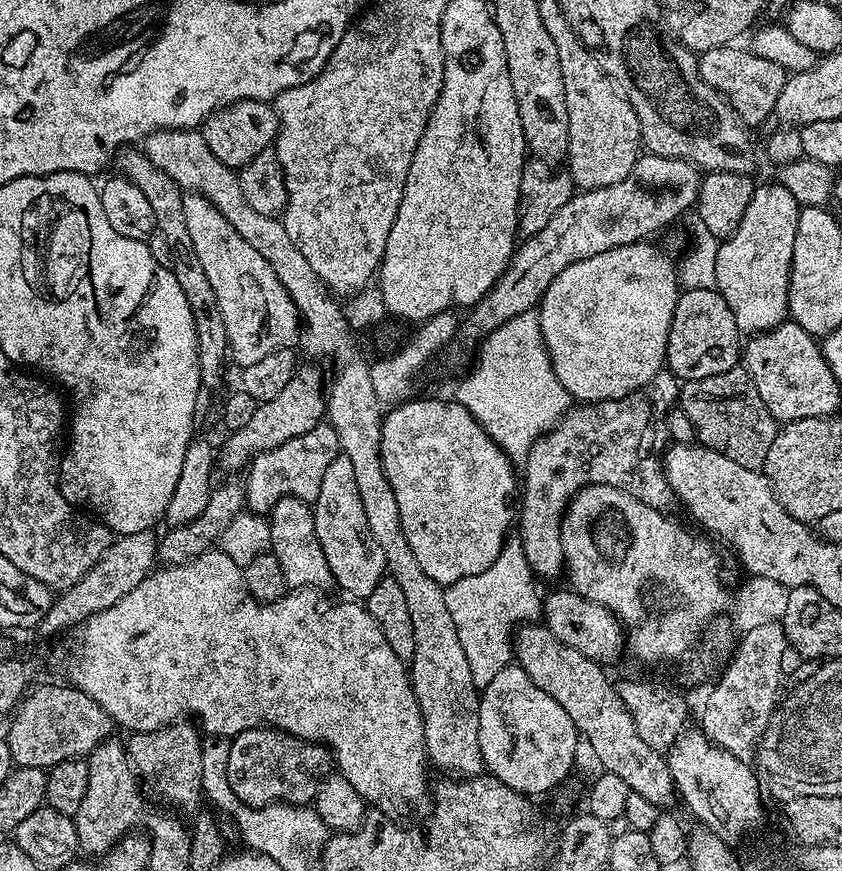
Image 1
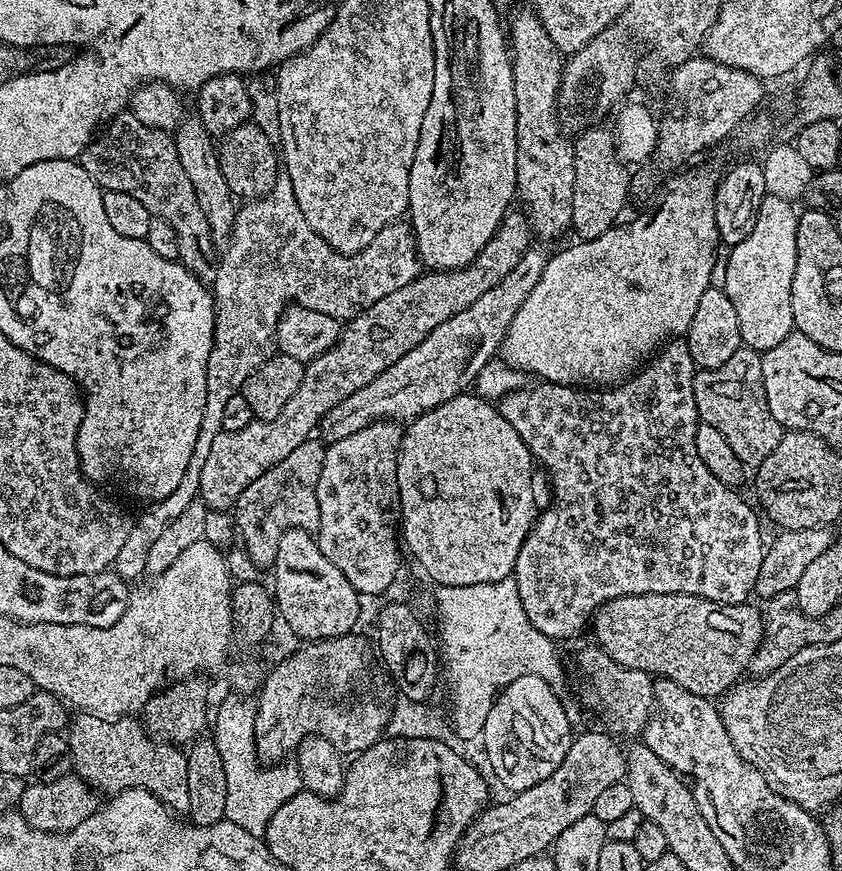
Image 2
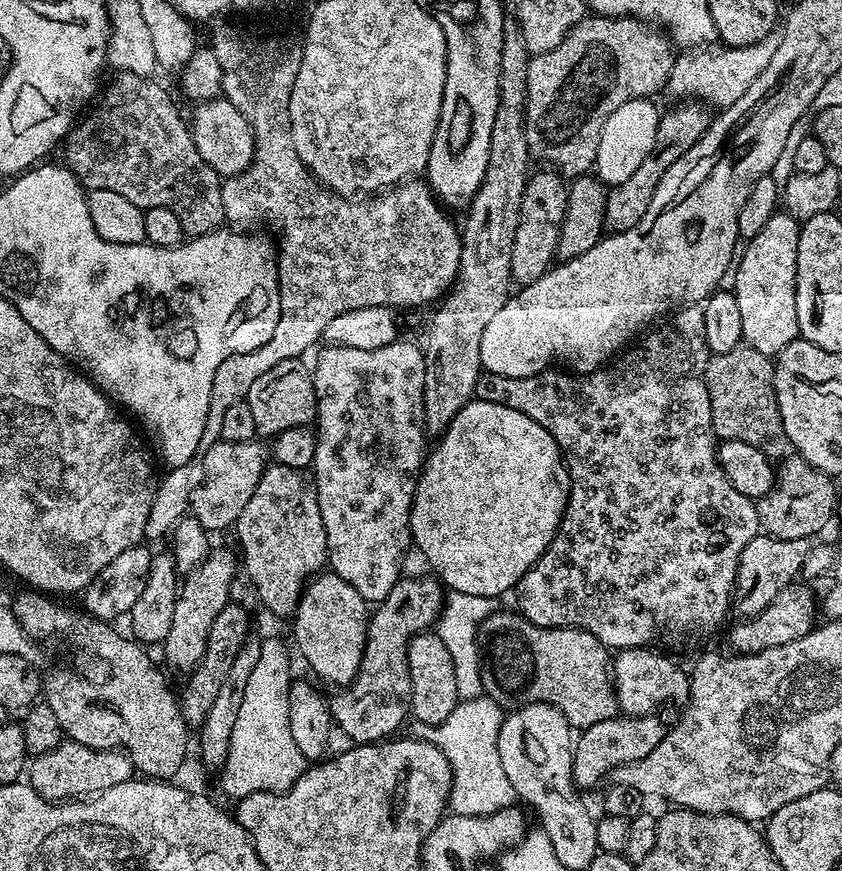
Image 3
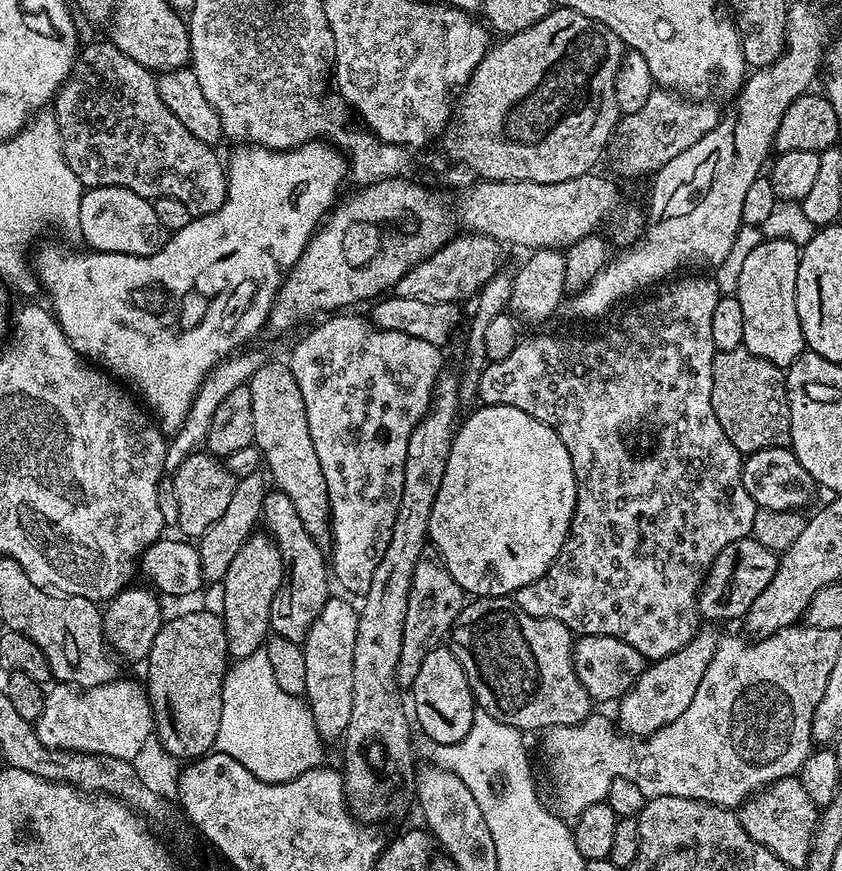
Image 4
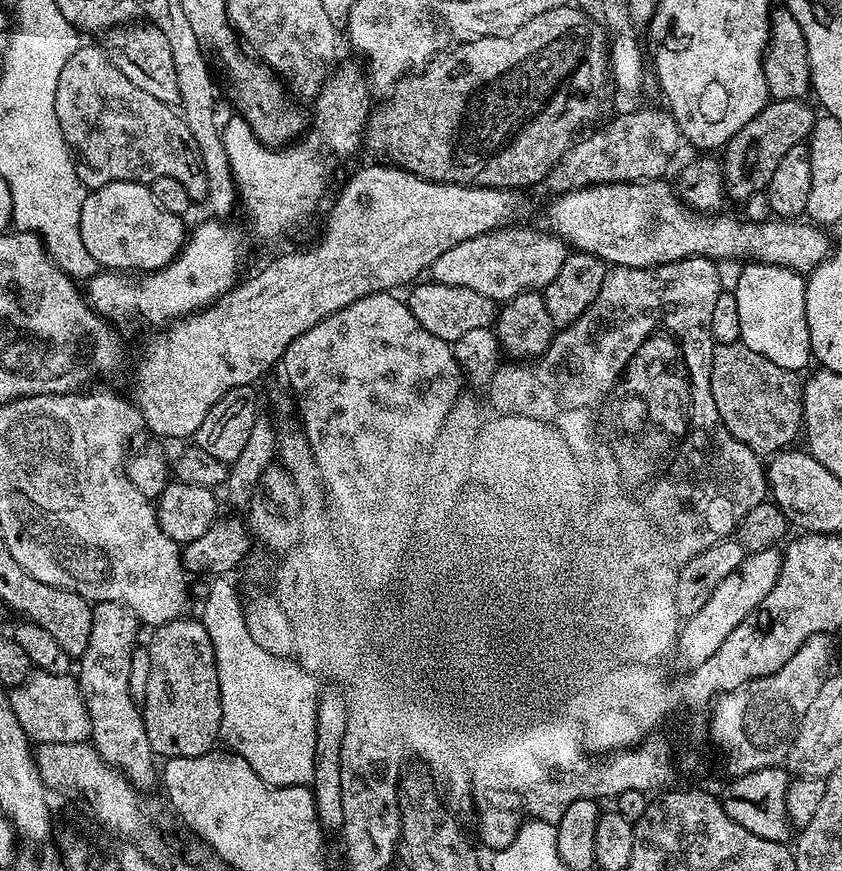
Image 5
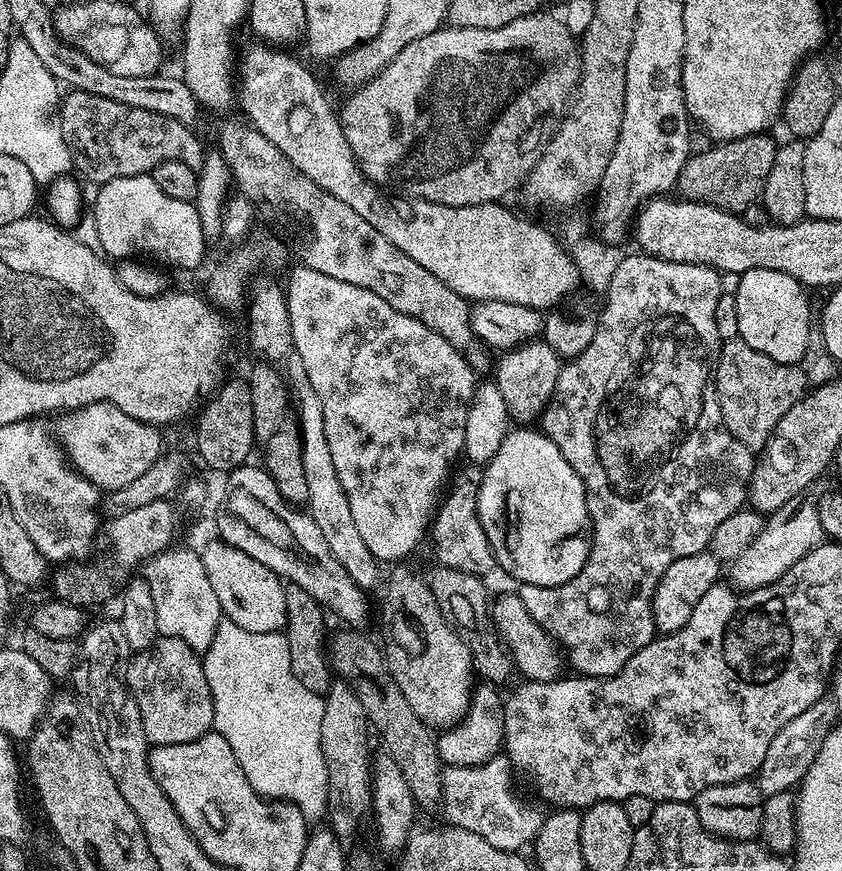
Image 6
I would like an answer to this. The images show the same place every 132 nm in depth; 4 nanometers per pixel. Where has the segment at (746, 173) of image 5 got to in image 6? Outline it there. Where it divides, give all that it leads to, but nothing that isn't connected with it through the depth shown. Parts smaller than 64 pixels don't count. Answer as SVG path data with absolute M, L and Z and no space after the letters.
M755 132L752 136L739 136L736 140L713 143L705 152L693 151L682 166L675 191L685 200L697 200L727 212L742 214L746 206L757 203L764 195L770 166L778 147L768 134Z

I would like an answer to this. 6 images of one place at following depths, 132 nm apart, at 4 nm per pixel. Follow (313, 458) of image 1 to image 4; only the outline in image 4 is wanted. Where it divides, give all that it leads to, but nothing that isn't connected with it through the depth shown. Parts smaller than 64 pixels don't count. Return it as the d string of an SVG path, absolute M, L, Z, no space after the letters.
M279 490L269 491L264 499L262 520L265 525L268 523L267 535L276 543L284 559L284 581L270 606L270 629L277 636L303 645L310 626L314 626L314 618L322 614L322 606L330 599L330 564L325 549L318 547L314 538L306 534L306 526L302 526L302 518L298 518L298 510L294 510L294 502L290 502L286 494Z

